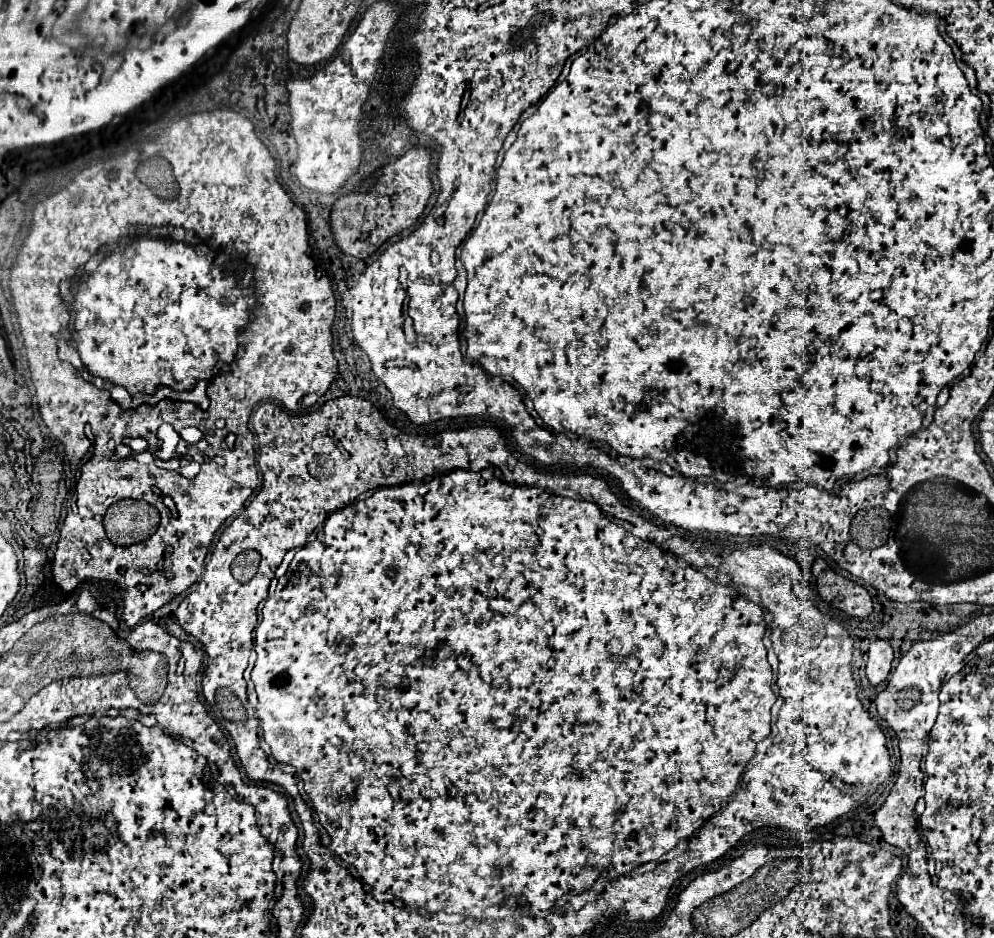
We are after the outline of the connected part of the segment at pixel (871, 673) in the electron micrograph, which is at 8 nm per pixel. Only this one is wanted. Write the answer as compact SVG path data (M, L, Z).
M874 640L868 650L868 662L866 662L866 676L870 684L878 686L886 680L890 674L890 666L894 660L894 652L888 640Z

